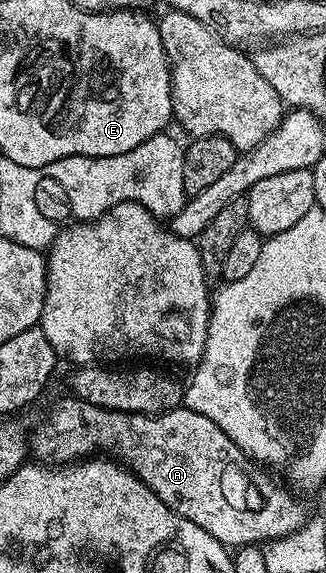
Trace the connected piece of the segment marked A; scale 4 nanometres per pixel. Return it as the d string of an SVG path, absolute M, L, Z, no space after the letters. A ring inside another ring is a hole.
M71 398L62 400L49 413L45 423L31 428L30 451L37 460L63 465L95 456L97 453L107 453L133 471L171 511L186 517L186 521L194 521L194 525L206 529L210 537L229 549L245 547L251 543L264 545L271 540L293 534L305 524L304 507L295 499L297 496L283 482L276 483L275 474L261 469L255 459L238 449L238 445L234 445L230 437L226 437L226 433L222 433L222 429L218 429L218 425L210 421L210 417L202 417L202 413L194 413L183 405L170 411L132 415L136 413L129 413L124 409L109 409L92 401L81 402L79 398Z

